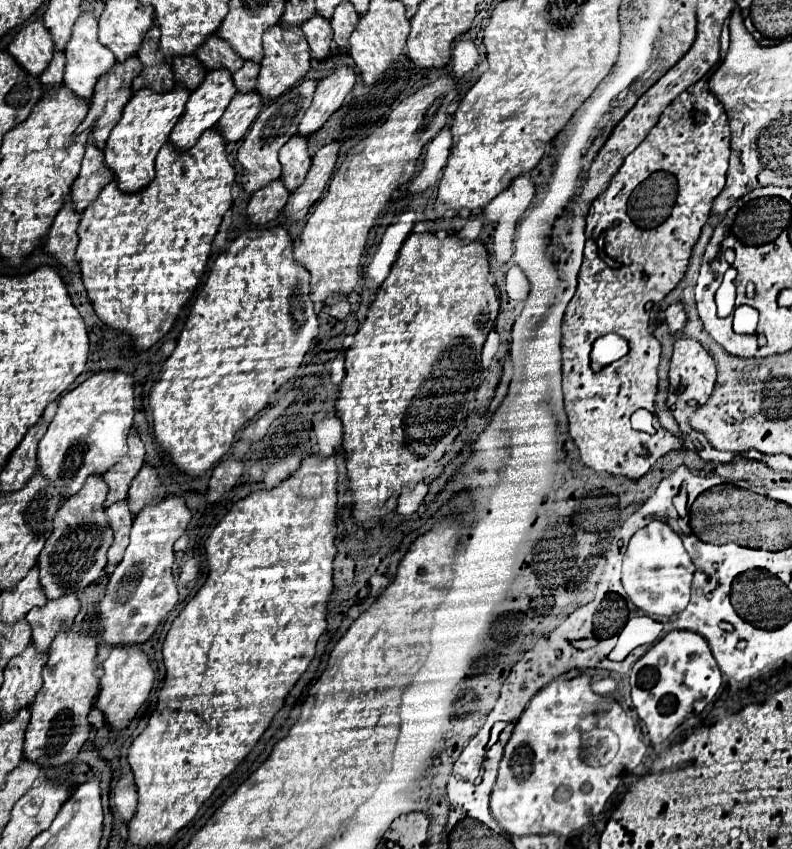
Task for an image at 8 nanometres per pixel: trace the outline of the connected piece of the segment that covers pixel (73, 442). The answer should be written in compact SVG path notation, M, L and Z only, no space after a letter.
M119 371L95 373L59 399L59 409L39 441L37 465L63 501L73 497L89 475L107 473L127 453L133 409L133 379Z

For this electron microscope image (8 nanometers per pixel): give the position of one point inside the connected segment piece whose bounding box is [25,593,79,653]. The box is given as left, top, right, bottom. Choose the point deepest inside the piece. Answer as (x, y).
(46, 622)

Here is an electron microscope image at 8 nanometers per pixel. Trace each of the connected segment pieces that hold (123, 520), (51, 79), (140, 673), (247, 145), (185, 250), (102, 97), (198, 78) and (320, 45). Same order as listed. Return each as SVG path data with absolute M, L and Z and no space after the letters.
M119 501L119 503L115 503L107 509L109 525L111 525L113 535L115 535L115 541L113 541L113 545L109 547L109 553L107 553L109 565L117 565L123 557L125 547L129 545L129 525L133 525L133 515L131 515L131 511L125 503L127 501Z
M61 51L53 53L49 67L41 73L41 87L43 89L49 89L49 87L61 83L61 73L63 73L63 63L65 63L63 59L65 59L65 55Z
M113 647L109 657L103 663L103 677L101 677L101 691L95 707L103 713L105 721L113 731L125 729L133 717L137 715L139 707L151 693L155 681L155 673L147 655L139 647Z
M303 81L261 109L259 117L251 125L251 129L245 135L245 139L239 147L239 153L237 153L237 161L245 169L245 173L241 177L241 185L247 193L255 193L257 189L263 189L265 185L269 185L271 181L281 177L281 163L277 159L279 149L297 133L297 125L299 125L301 117L305 115L307 107L311 105L315 87L317 87L315 81Z
M209 129L205 135L201 135L201 139L197 141L195 147L191 147L189 151L177 151L171 143L167 143L159 155L157 155L157 177L153 179L151 185L147 185L143 191L135 193L135 195L129 195L129 193L123 193L119 187L117 187L117 181L111 181L109 185L105 185L105 189L99 193L97 201L93 201L83 217L81 217L81 223L79 223L79 245L77 245L77 261L79 261L79 267L81 267L81 277L83 277L83 285L87 289L87 297L97 313L97 317L111 329L121 329L123 333L131 335L133 337L133 345L137 351L147 351L149 347L153 347L157 341L161 341L173 327L179 311L185 307L185 303L193 297L203 273L205 273L205 267L207 267L207 261L209 261L209 253L211 253L211 243L213 243L213 237L223 221L223 215L225 211L231 207L231 187L233 187L233 181L235 181L235 169L229 165L227 161L227 151L225 151L225 141L219 137L221 133L217 129Z
M129 57L125 63L115 63L113 69L105 77L101 77L101 81L97 81L97 101L103 103L101 119L95 119L95 93L93 93L89 115L77 127L77 135L87 127L91 127L95 145L103 149L109 137L109 131L121 119L123 107L131 97L131 81L139 73L141 73L141 63L137 57Z
M189 55L189 57L175 57L173 59L173 79L175 79L175 85L183 85L187 89L197 89L197 85L203 81L205 77L205 69L203 65L197 63L197 57L195 55Z
M315 15L305 25L301 25L301 29L303 29L303 35L307 37L311 57L317 61L325 61L331 55L331 47L333 47L331 23L327 19Z

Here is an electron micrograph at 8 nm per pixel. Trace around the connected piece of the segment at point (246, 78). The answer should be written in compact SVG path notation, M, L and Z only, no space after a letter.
M245 61L243 67L233 75L233 83L237 85L237 93L253 91L255 83L257 83L257 75L259 75L259 65Z

